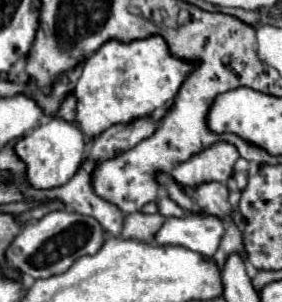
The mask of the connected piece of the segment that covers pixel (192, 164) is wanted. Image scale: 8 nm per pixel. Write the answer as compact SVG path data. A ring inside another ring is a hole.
M215 142L201 152L193 154L189 160L179 162L171 174L175 174L175 182L227 182L233 172L239 152L229 142Z

